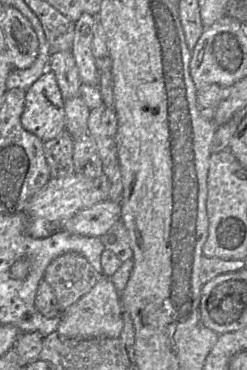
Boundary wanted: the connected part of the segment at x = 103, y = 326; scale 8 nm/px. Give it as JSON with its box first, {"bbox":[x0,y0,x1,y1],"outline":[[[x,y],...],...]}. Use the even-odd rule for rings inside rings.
{"bbox":[57,276,123,339],"outline":[[[103,276],[88,293],[61,311],[61,313],[57,332],[71,339],[118,338],[123,328],[119,293],[110,278],[106,276]]]}

